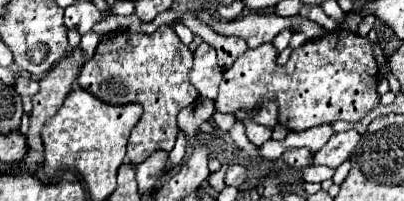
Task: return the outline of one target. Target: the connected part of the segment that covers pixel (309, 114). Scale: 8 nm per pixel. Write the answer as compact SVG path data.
M335 30L321 40L309 40L303 44L291 54L285 66L277 66L275 60L277 52L273 44L263 44L239 56L237 62L223 74L215 108L225 114L235 114L243 108L253 110L255 106L265 106L273 96L277 98L279 106L279 124L301 132L337 120L359 122L371 108L379 104L379 68L373 58L369 38Z

